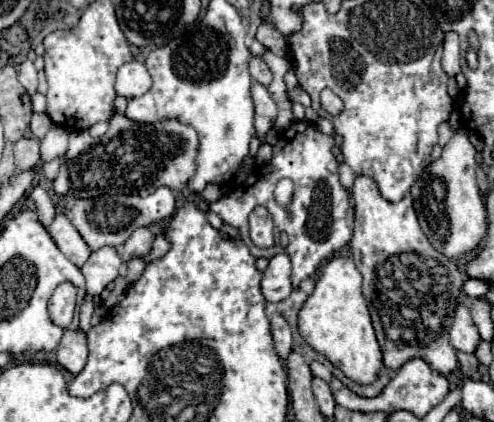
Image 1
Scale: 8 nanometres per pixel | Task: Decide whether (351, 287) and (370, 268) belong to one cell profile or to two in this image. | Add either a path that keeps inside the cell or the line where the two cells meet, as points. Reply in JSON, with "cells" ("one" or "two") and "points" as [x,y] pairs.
{"cells":"two","points":[[350,255],[362,275],[362,292],[365,296],[373,329],[382,351],[382,361]]}

